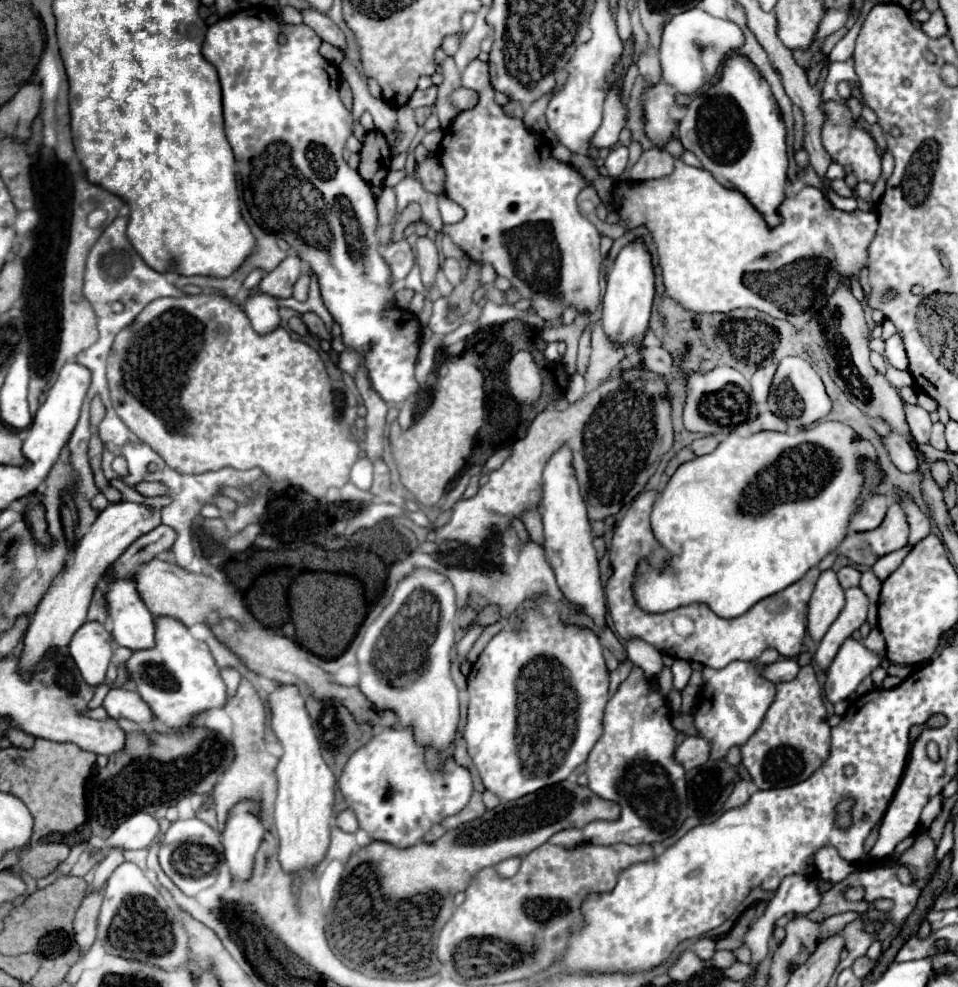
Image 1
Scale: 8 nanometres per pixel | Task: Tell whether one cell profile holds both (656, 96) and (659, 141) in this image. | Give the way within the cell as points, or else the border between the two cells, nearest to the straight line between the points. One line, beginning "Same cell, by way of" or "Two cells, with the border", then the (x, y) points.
Same cell, by way of (656, 119)

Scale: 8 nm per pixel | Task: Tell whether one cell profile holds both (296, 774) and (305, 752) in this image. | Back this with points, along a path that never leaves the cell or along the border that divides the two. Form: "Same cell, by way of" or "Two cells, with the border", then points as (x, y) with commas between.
Same cell, by way of (299, 762)

